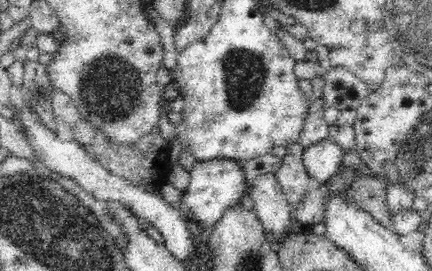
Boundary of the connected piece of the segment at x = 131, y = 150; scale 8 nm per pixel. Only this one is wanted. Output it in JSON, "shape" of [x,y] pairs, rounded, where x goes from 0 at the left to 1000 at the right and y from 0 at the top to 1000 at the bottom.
{"shape":[[[359,461],[350,491],[336,491],[310,524],[271,524],[257,513],[243,476],[225,469],[208,557],[218,587],[257,642],[285,653],[303,683],[331,694],[391,675],[391,635],[398,627],[396,550],[394,524],[373,491],[373,469]]]}

